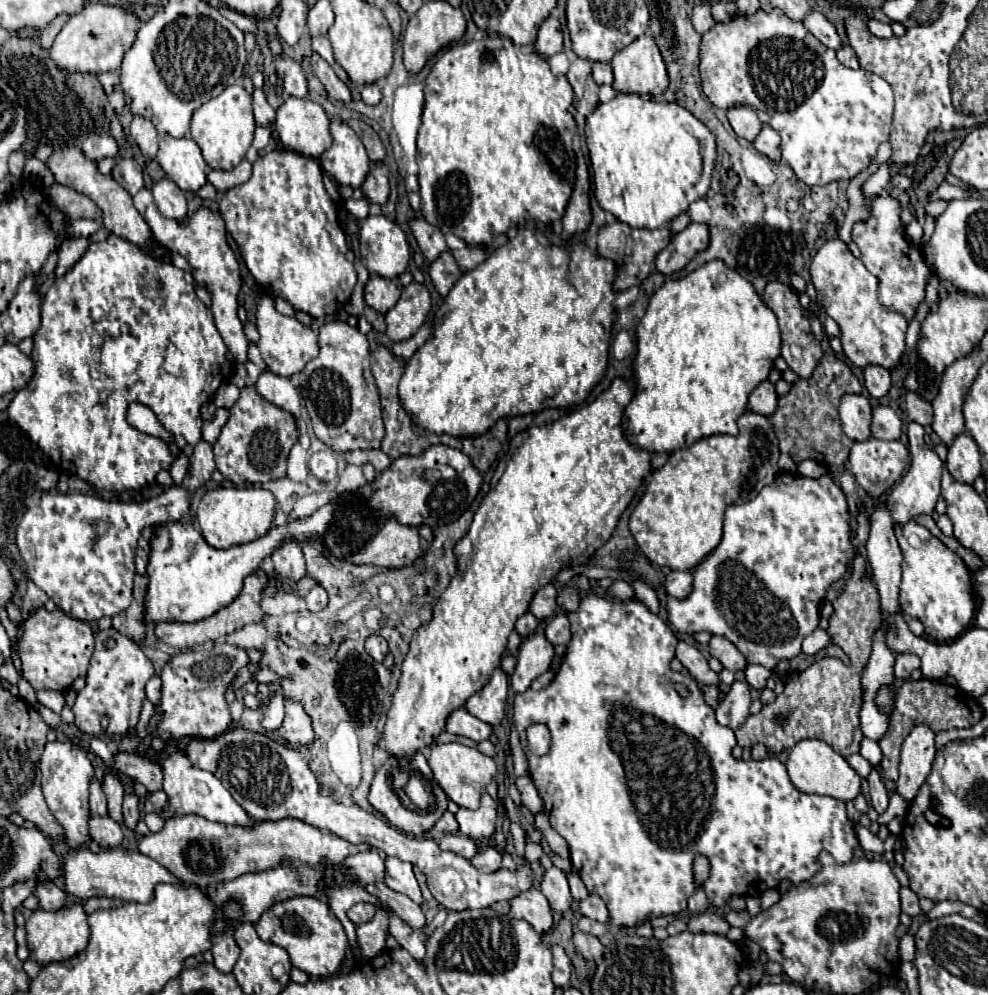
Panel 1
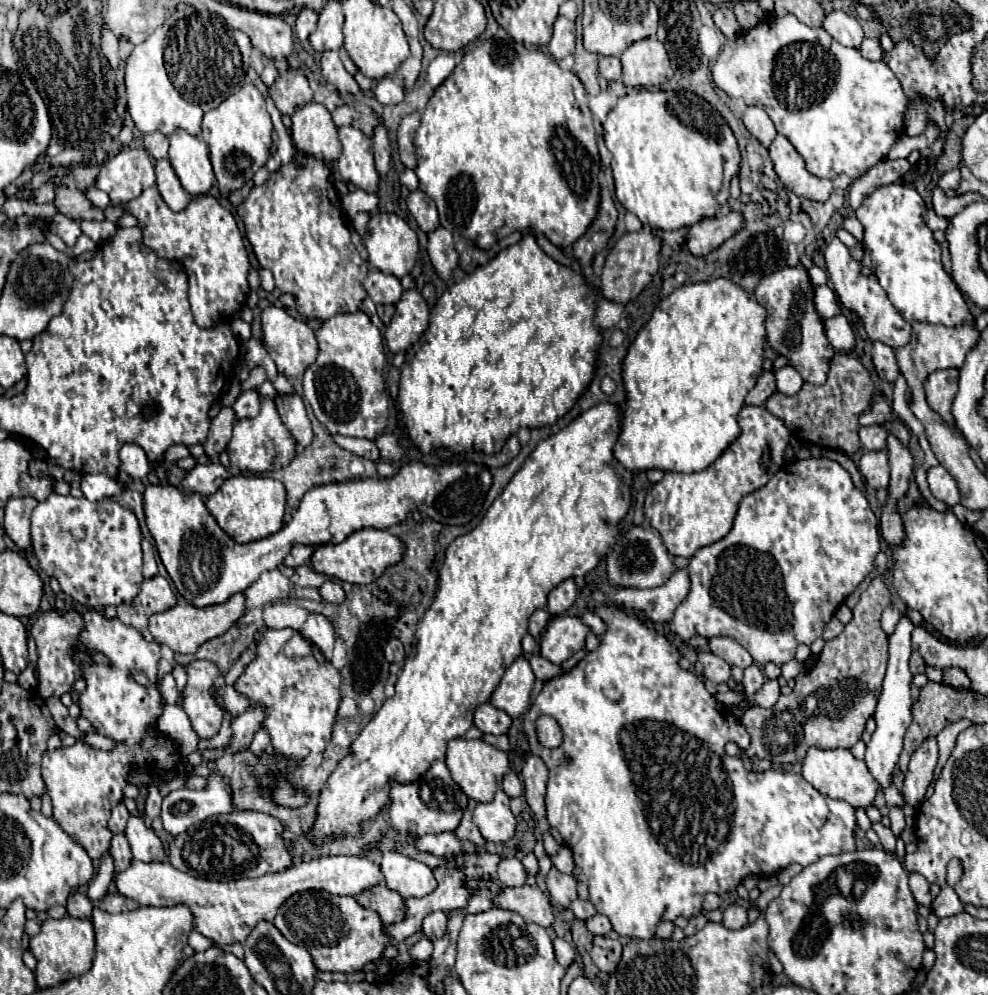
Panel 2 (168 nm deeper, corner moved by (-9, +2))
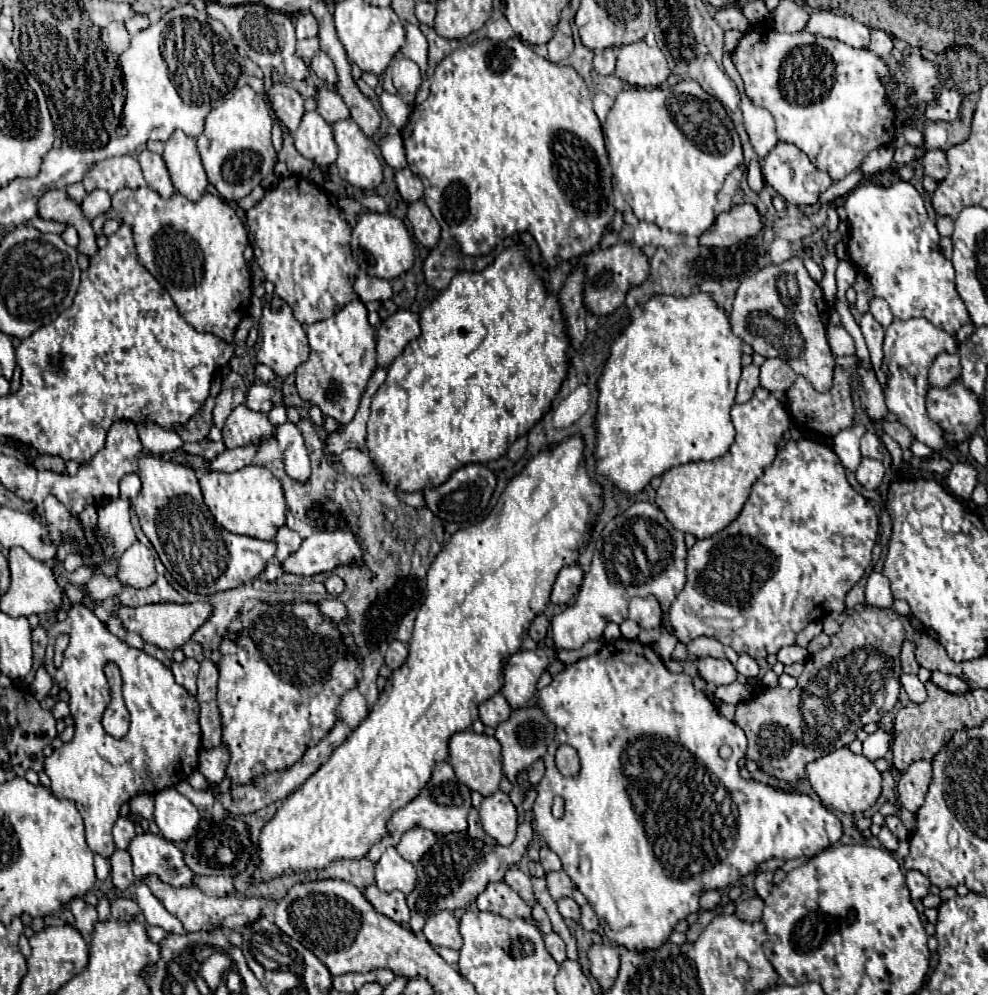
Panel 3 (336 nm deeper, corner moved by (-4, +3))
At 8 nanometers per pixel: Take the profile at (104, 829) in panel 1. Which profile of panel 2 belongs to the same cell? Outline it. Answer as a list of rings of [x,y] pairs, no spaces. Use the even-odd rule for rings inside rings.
[[[114,833],[110,839],[110,855],[114,859],[116,871],[122,871],[130,865],[132,861],[132,851],[130,851],[130,843],[126,839],[124,833]]]

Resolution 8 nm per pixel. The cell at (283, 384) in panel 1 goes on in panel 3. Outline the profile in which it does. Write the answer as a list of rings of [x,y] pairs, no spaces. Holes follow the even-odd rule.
[[[285,422],[285,424],[277,426],[275,440],[283,454],[285,472],[289,474],[289,478],[293,478],[297,482],[307,482],[307,478],[311,476],[311,464],[309,464],[307,450],[305,450],[299,428],[293,422]]]

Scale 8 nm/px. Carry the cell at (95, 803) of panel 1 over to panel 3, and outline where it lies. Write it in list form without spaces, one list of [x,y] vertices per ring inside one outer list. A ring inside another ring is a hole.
[[[117,818],[115,826],[113,826],[113,838],[115,838],[115,846],[119,850],[129,850],[131,838],[135,838],[135,826],[129,818]]]

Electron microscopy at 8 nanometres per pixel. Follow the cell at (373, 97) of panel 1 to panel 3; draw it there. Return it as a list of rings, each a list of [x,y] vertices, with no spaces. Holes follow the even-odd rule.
[[[387,92],[381,94],[381,106],[383,106],[383,110],[385,110],[389,122],[391,122],[397,130],[401,130],[401,128],[405,126],[407,118],[409,118],[409,112],[411,112],[409,106],[407,106],[399,96],[393,96],[393,94],[387,94]]]

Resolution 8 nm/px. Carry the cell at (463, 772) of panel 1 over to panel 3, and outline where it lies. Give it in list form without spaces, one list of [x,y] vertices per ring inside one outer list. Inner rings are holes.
[[[473,730],[457,732],[449,742],[449,764],[453,766],[457,778],[471,790],[481,792],[483,796],[491,796],[499,790],[503,770],[501,770],[501,744],[495,736],[475,734]]]

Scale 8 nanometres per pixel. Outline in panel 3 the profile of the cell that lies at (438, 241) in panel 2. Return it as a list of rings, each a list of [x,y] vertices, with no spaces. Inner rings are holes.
[[[417,200],[413,204],[409,204],[409,210],[407,210],[407,218],[413,226],[413,234],[415,238],[427,246],[427,248],[433,248],[439,240],[439,234],[441,234],[441,228],[437,224],[437,220],[433,218],[429,206],[423,202],[423,200]]]

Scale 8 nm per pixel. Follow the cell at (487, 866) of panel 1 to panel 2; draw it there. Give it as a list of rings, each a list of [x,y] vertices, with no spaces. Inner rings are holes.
[[[502,857],[496,869],[496,877],[506,887],[520,887],[526,881],[526,871],[518,857]]]

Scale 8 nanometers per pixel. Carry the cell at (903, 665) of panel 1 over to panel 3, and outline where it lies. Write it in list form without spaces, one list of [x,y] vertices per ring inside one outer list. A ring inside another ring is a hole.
[[[905,642],[903,644],[901,666],[903,666],[903,672],[907,672],[907,674],[917,674],[919,672],[919,664],[915,660],[915,644],[913,642]]]

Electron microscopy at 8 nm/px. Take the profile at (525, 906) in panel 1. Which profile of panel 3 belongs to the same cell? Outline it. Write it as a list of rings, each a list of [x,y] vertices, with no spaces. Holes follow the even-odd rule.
[[[491,882],[483,894],[477,898],[479,910],[489,910],[507,920],[511,918],[529,918],[531,908],[511,890],[505,882]]]

